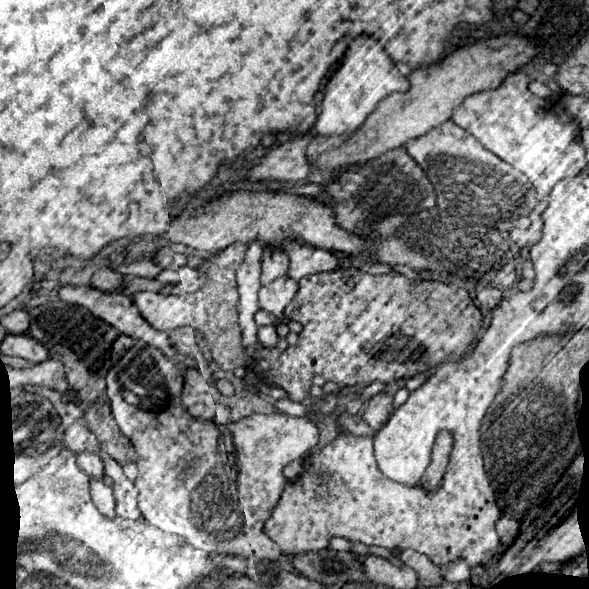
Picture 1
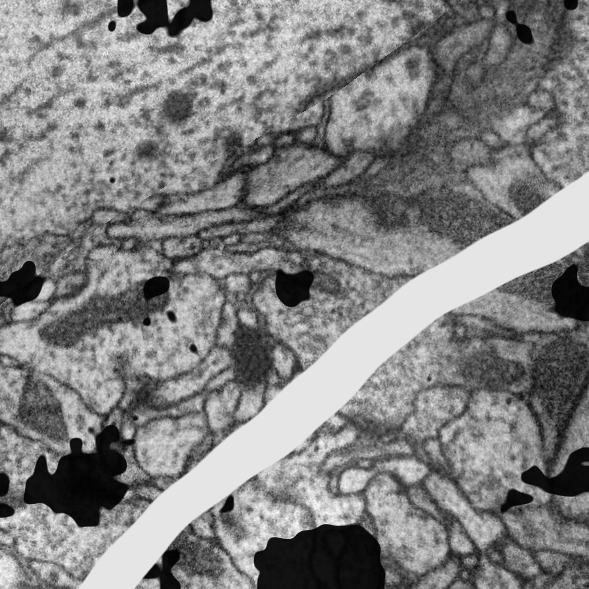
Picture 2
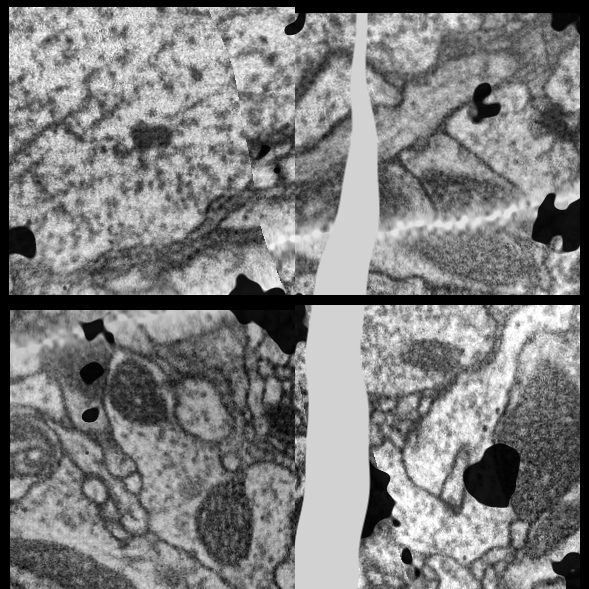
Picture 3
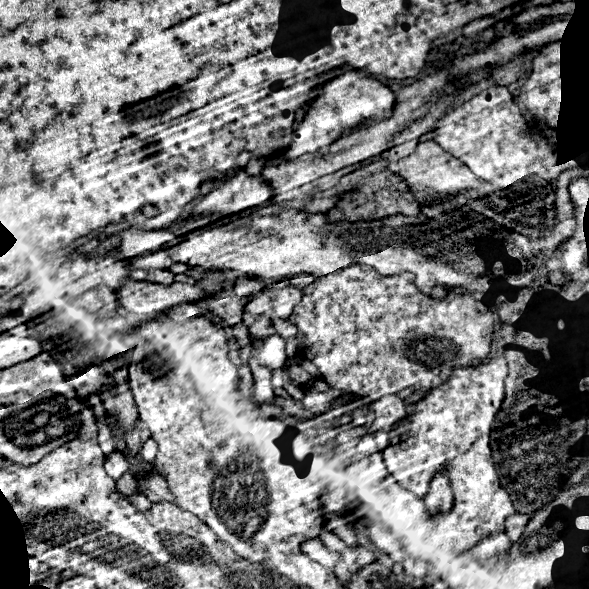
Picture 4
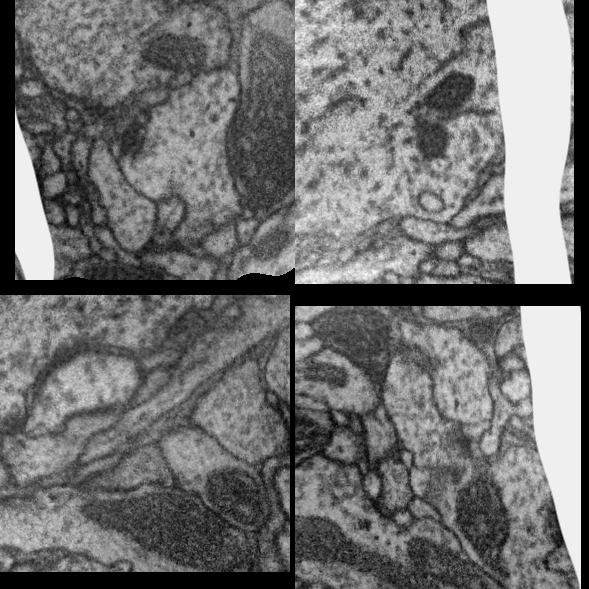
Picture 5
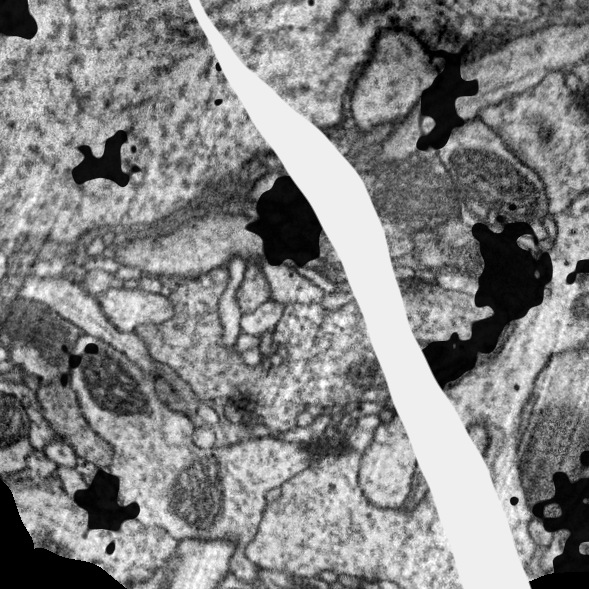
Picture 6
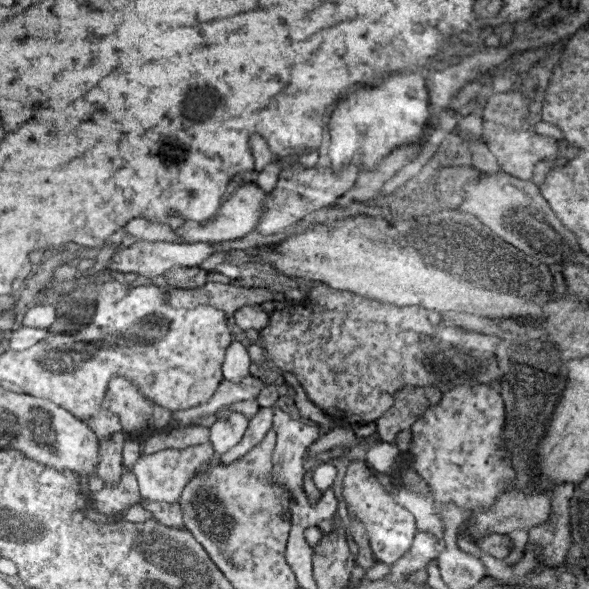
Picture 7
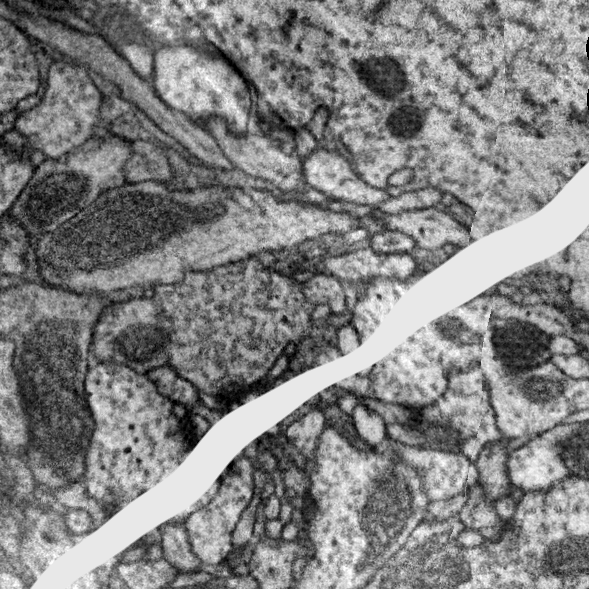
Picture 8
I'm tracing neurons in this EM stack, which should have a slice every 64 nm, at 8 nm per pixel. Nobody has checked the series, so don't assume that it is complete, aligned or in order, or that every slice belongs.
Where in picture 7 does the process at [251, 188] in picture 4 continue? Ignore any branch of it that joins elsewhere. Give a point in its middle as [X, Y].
[240, 214]

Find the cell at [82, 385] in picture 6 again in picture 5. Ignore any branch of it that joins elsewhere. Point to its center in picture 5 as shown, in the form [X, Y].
[504, 516]

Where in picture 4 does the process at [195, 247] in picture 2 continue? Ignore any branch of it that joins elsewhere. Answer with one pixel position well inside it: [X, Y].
[158, 276]

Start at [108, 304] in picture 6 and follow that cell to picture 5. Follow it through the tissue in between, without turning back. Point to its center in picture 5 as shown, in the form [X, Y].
[436, 310]

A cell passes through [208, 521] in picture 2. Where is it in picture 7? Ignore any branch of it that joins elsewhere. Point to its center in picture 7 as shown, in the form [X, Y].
[169, 515]

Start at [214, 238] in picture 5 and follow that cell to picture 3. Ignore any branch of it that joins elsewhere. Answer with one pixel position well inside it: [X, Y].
[493, 557]

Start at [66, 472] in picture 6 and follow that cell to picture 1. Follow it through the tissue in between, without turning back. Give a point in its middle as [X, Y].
[103, 496]

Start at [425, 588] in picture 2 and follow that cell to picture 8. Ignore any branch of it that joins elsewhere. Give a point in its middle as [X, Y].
[176, 553]

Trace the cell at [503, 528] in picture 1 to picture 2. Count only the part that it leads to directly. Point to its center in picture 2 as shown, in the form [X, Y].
[523, 563]

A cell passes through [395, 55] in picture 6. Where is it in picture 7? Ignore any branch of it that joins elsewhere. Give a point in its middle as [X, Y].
[374, 122]

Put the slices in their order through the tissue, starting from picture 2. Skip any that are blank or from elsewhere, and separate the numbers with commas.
2, 7, 8, 5, 4, 3, 1, 6

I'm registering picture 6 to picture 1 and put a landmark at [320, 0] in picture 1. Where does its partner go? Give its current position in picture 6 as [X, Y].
[350, 2]

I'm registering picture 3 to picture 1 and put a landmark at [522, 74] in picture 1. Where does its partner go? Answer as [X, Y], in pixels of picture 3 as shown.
[520, 84]

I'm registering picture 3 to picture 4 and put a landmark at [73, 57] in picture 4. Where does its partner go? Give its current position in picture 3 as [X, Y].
[85, 84]

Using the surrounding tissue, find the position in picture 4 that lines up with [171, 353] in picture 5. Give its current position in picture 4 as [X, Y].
[421, 79]

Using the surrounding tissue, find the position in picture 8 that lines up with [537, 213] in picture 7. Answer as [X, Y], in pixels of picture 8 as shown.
[43, 186]

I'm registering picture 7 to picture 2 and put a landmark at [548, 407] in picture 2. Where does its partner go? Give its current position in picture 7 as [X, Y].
[521, 401]

